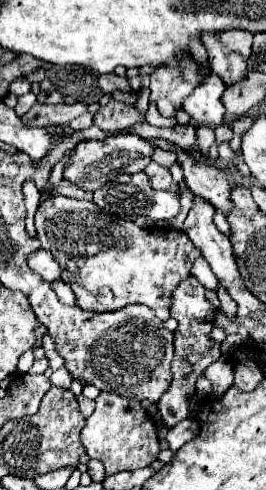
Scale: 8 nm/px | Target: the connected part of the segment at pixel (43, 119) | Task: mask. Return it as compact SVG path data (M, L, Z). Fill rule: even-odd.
M34 103L30 111L22 117L28 127L56 127L56 125L68 125L72 119L82 115L88 107L84 103L74 103L74 105L44 105L44 103Z

